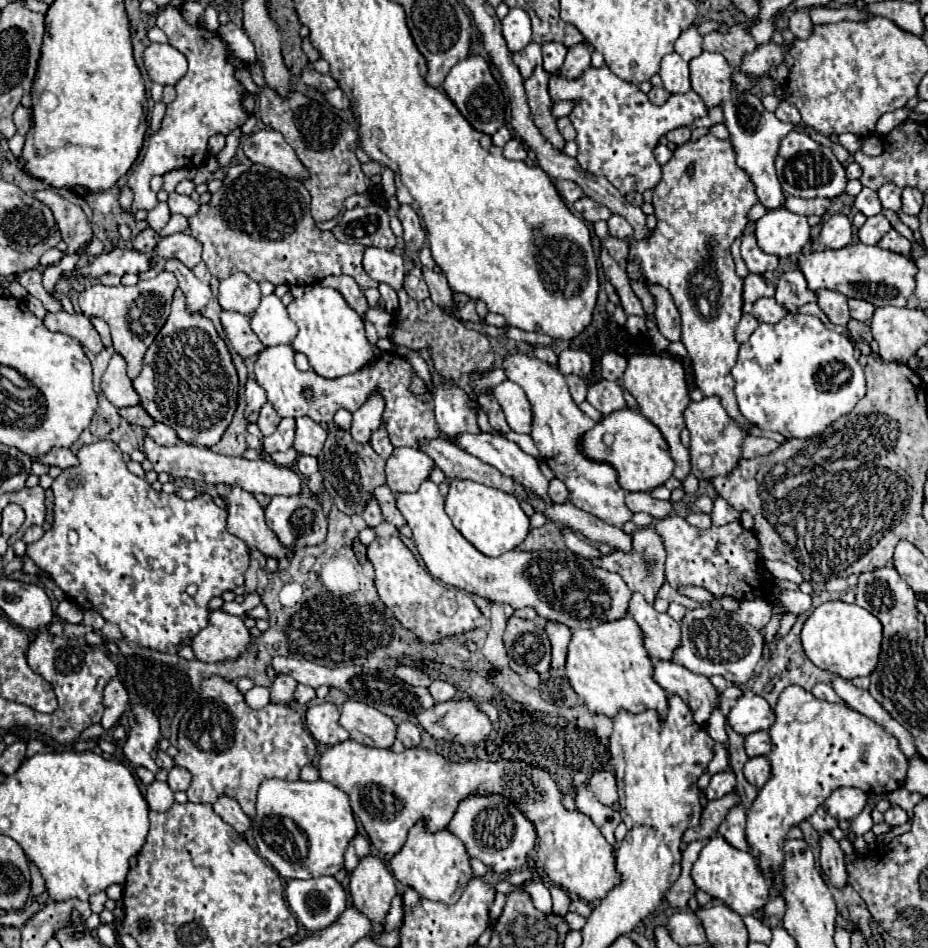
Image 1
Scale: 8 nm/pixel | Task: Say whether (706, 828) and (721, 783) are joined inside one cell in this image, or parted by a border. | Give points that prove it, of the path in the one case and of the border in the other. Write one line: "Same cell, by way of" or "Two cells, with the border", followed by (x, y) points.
Two cells, with the border (709, 800), (723, 798), (724, 796), (727, 796), (731, 793), (735, 794)

